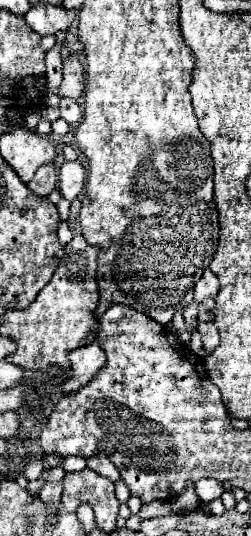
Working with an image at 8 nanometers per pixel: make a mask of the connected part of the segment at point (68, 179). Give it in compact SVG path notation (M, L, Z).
M64 162L60 166L60 178L58 178L58 190L66 200L74 200L84 186L86 170L80 162Z

